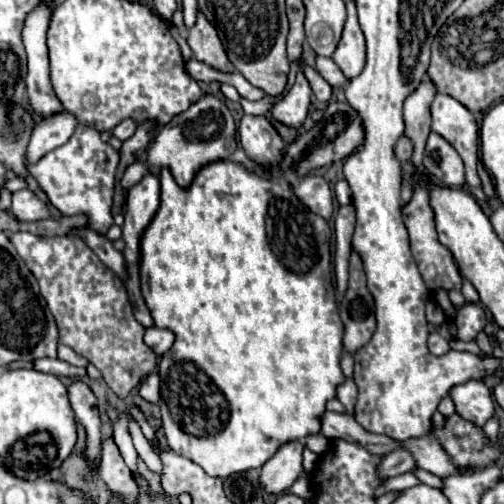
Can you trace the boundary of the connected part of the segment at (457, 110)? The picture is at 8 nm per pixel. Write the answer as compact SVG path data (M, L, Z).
M436 94L430 110L432 110L432 130L436 134L440 134L442 138L446 138L464 160L468 186L480 186L480 178L476 174L476 166L478 166L478 124L474 120L472 112L448 94Z

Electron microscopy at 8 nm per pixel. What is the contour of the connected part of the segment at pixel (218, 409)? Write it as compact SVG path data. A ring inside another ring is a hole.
M230 160L212 162L204 166L196 174L188 190L180 188L168 170L162 170L160 186L162 186L160 208L156 216L152 218L150 226L146 228L142 242L140 242L140 252L142 252L140 282L142 282L142 296L154 318L154 324L158 328L168 328L170 332L176 334L174 346L170 348L170 352L162 356L158 364L158 372L162 378L160 414L162 414L162 428L164 428L167 444L176 454L198 464L208 476L228 478L238 472L262 468L276 454L280 446L294 442L294 440L302 440L312 434L320 434L322 416L326 412L326 402L336 398L336 388L344 384L344 374L340 368L344 324L338 316L336 290L332 286L328 220L312 214L294 194L290 194L290 190L286 190L288 186L280 186L278 182L256 176L254 172L248 172L248 168L244 168L242 164L230 162Z

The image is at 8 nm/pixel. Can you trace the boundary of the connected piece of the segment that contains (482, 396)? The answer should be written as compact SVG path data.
M470 380L470 382L458 384L450 390L450 398L456 404L456 412L462 418L474 422L476 426L484 426L488 418L494 416L494 402L484 382Z

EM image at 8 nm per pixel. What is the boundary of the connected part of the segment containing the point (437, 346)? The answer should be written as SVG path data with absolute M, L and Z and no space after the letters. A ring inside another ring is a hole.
M434 330L434 332L428 336L428 350L430 350L434 356L442 356L442 354L446 354L446 352L450 350L450 346L448 346L448 340Z

